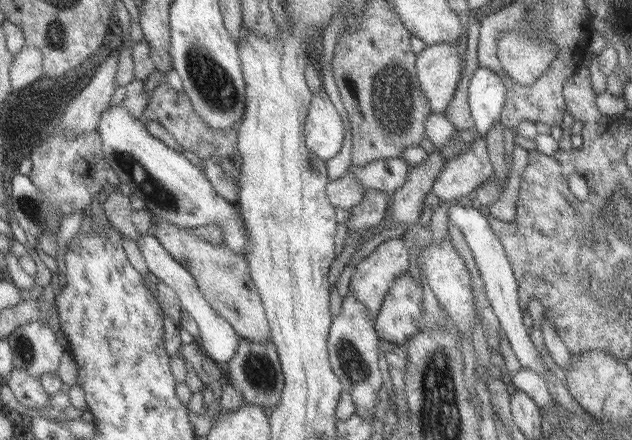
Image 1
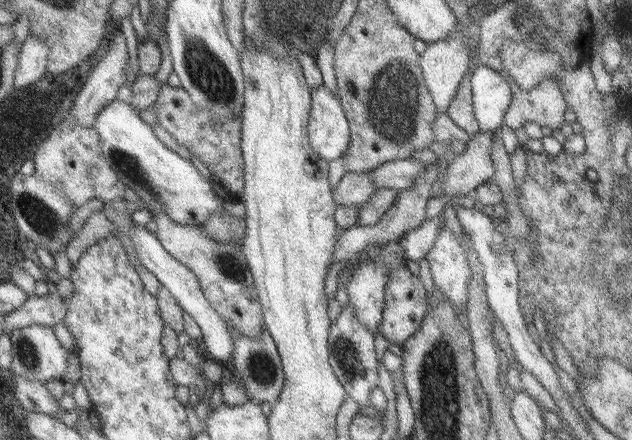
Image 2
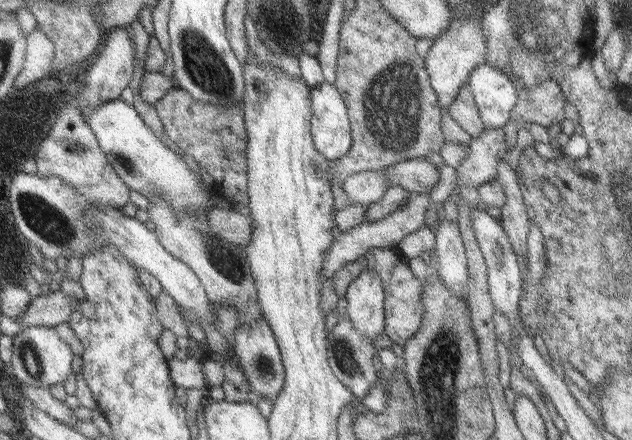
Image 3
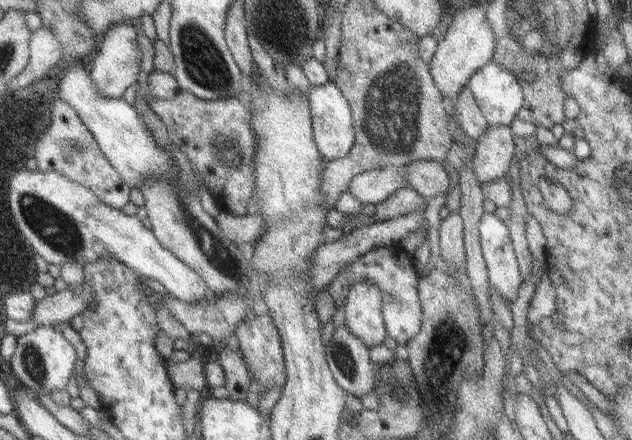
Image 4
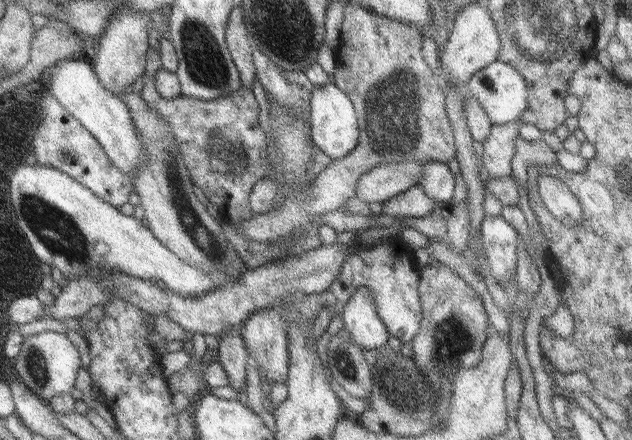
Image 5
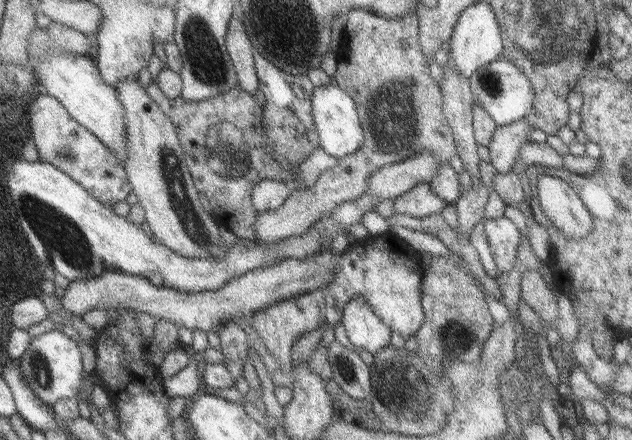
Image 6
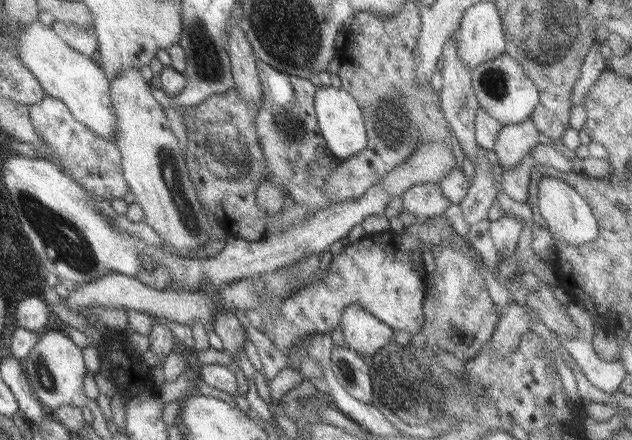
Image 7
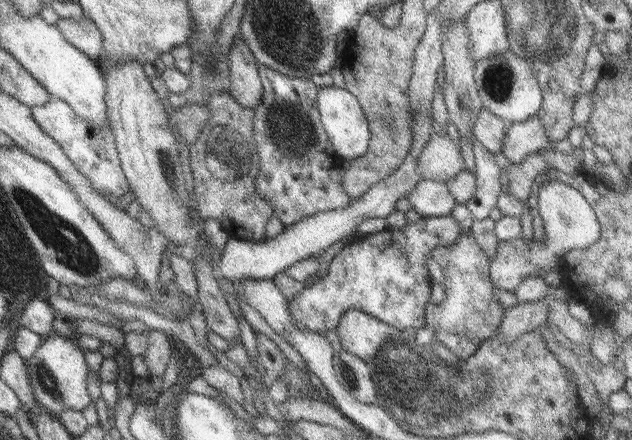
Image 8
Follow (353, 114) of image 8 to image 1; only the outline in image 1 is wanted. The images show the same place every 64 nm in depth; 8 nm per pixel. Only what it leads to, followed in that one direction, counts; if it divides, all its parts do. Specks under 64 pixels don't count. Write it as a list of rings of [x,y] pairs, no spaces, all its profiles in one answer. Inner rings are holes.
[[[317,92],[310,99],[303,123],[303,143],[307,151],[319,160],[327,161],[339,152],[343,135],[341,116],[325,92]]]

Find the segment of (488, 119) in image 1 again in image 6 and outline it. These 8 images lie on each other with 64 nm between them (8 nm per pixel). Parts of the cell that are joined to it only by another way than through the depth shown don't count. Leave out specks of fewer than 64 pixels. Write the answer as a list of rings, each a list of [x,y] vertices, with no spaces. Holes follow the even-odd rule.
[[[499,57],[494,62],[480,66],[468,77],[468,88],[474,103],[477,103],[493,120],[495,126],[503,126],[523,119],[532,107],[532,91],[530,83],[523,77],[516,66]]]

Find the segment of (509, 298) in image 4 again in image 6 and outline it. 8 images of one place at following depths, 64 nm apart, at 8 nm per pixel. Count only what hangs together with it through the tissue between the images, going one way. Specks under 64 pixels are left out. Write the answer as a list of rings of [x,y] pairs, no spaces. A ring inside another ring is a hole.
[[[504,216],[495,219],[484,218],[482,223],[496,274],[505,274],[515,264],[515,254],[517,254],[520,237],[519,230]]]

